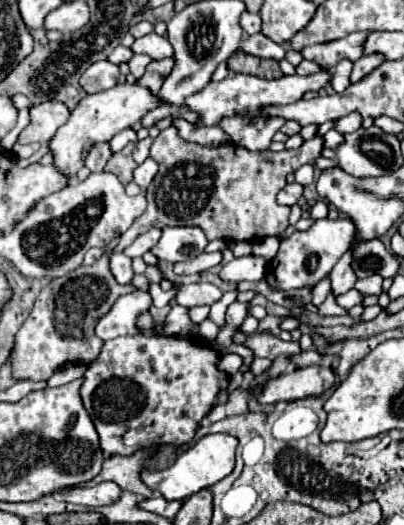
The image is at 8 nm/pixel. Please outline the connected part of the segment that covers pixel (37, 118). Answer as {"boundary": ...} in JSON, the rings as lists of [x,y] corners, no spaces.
{"boundary":[[[44,102],[40,106],[32,106],[30,124],[22,130],[18,144],[50,140],[56,134],[56,130],[64,126],[68,116],[70,110],[62,102]]]}

